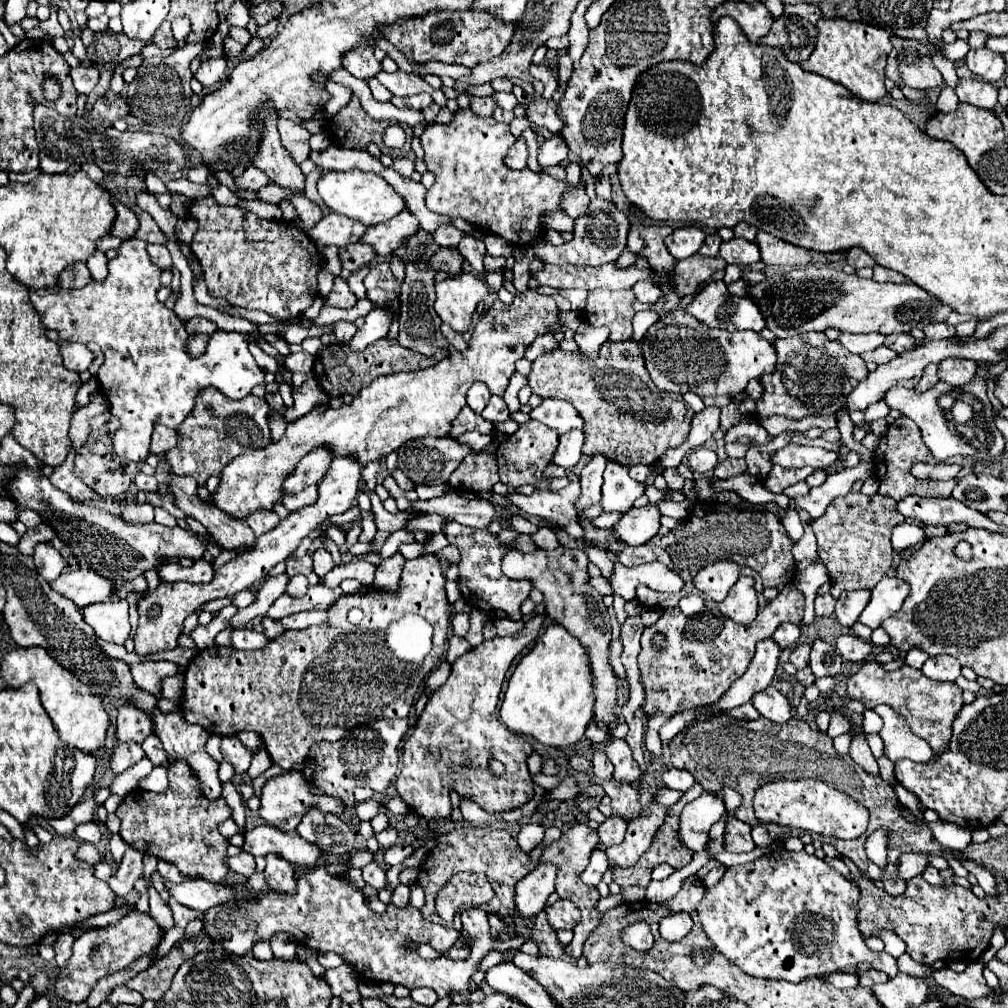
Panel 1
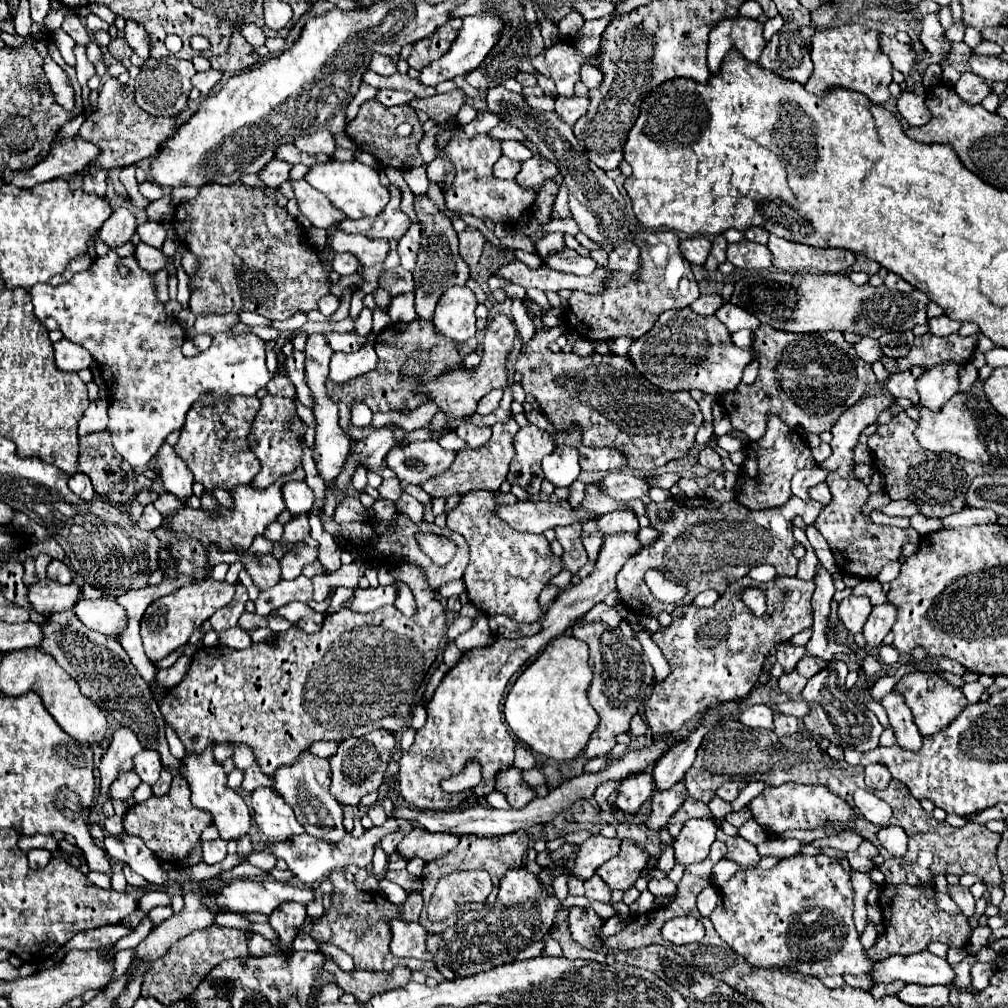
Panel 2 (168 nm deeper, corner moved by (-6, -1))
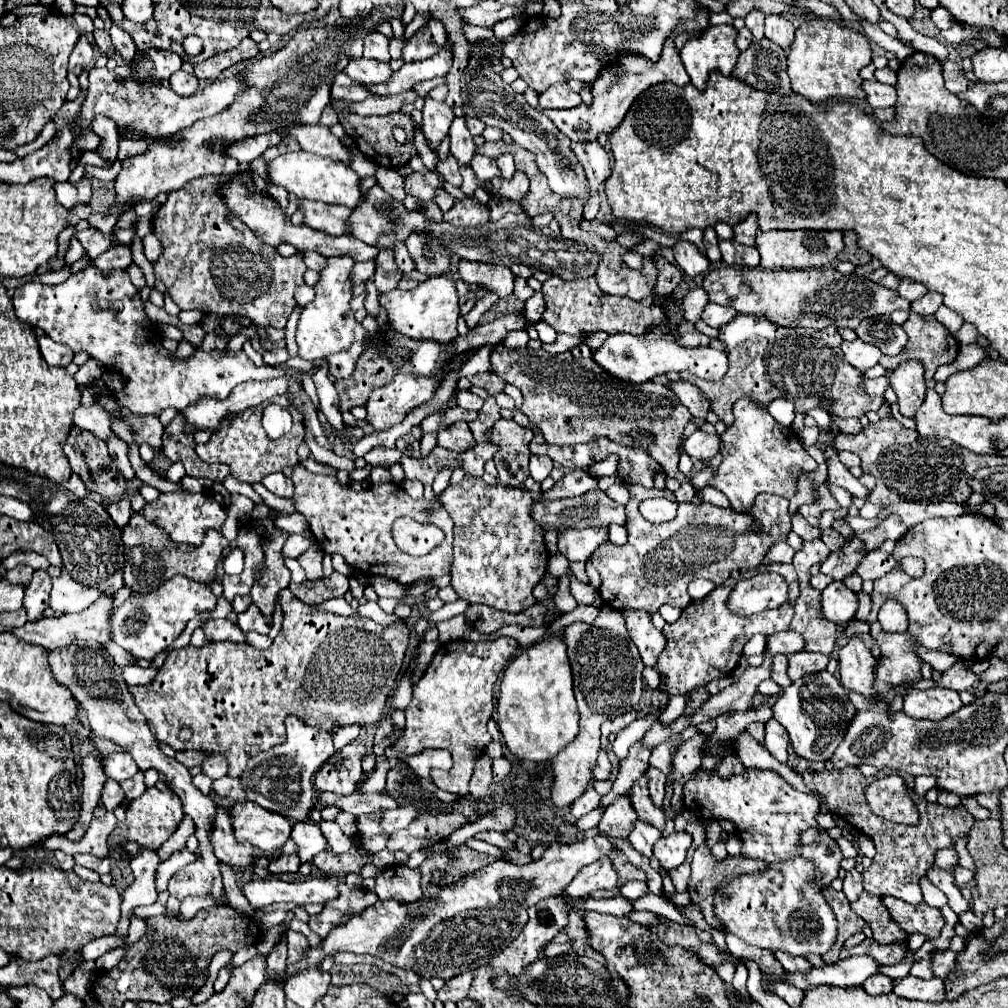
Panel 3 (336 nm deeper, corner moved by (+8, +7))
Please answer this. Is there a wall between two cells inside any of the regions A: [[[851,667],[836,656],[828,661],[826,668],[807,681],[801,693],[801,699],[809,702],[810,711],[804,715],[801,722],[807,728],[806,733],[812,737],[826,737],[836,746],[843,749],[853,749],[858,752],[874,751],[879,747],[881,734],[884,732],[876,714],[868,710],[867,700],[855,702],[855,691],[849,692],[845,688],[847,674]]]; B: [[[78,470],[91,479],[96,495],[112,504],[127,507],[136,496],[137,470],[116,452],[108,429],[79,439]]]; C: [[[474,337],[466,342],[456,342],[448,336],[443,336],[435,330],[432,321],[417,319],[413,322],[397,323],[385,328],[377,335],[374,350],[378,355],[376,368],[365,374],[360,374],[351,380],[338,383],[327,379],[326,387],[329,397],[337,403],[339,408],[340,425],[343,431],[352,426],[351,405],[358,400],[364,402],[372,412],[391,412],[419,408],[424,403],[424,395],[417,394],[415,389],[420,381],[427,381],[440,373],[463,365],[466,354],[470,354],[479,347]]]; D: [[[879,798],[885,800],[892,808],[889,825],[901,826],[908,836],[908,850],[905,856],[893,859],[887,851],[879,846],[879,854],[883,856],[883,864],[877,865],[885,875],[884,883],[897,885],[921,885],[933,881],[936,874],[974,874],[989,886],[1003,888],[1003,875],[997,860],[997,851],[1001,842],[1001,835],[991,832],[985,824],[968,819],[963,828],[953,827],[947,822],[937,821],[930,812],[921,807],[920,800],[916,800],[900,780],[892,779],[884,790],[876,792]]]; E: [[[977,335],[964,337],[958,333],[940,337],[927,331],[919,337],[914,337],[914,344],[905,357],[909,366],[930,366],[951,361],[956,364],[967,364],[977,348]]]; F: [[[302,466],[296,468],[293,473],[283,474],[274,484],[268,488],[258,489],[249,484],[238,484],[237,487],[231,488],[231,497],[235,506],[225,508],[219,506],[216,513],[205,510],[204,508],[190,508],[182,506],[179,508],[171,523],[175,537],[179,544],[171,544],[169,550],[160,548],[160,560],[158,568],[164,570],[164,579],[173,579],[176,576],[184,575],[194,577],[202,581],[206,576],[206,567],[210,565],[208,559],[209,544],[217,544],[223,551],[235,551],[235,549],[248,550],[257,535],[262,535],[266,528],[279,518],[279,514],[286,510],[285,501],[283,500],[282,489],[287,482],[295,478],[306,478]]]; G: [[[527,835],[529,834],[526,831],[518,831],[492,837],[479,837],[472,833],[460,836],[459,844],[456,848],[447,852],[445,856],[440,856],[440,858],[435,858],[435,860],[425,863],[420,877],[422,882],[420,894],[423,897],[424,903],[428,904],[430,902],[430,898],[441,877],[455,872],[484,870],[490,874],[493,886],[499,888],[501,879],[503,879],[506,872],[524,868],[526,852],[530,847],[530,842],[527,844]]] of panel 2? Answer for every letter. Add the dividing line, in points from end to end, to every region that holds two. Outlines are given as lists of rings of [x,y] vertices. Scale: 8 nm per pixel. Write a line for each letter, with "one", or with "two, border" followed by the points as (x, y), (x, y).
A: one
B: one
C: one
D: one
E: one
F: one
G: one

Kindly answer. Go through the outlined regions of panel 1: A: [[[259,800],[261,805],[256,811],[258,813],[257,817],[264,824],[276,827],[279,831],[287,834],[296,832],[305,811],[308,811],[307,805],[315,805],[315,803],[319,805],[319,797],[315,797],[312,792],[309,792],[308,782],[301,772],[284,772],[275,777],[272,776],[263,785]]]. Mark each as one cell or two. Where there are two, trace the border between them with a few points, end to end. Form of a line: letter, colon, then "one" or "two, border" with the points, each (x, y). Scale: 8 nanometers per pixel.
A: one

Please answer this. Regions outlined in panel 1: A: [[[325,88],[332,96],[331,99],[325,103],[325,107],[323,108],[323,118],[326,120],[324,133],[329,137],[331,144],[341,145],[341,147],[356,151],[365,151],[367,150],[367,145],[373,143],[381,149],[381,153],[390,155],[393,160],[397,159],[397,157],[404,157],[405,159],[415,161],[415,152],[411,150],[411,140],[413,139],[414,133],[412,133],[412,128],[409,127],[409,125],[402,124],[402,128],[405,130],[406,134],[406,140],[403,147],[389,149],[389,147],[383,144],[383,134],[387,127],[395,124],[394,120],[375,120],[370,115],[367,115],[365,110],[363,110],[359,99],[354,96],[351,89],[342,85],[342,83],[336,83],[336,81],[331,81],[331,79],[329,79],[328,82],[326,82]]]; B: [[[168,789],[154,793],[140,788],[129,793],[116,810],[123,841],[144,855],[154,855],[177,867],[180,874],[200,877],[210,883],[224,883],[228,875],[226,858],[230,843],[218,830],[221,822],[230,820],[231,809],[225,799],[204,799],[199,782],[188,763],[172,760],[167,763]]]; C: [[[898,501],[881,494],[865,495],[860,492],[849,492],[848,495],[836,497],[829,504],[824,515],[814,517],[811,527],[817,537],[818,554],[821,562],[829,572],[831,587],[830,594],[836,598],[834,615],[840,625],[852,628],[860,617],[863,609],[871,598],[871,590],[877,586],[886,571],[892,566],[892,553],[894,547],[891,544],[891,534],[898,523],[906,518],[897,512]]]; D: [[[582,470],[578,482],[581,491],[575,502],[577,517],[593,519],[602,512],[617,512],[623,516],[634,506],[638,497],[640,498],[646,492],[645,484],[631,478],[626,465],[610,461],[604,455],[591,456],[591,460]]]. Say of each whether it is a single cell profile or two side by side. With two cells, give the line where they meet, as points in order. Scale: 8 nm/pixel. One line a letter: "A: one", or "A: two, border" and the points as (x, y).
A: two, border (353, 95), (344, 106), (326, 121)
B: one
C: two, border (870, 590), (868, 588), (847, 590), (842, 592), (838, 598)
D: two, border (607, 459), (602, 473), (603, 482), (600, 489), (599, 504), (602, 511)

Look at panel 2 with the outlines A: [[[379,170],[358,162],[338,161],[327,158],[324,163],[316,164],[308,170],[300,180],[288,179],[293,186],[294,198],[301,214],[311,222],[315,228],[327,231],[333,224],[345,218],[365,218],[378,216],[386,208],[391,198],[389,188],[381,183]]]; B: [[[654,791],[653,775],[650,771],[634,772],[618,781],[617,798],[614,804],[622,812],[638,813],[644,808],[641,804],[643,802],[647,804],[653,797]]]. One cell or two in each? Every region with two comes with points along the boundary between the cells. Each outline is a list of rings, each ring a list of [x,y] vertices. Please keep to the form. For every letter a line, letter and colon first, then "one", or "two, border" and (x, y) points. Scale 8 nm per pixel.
A: two, border (303, 178), (318, 189), (346, 216)
B: one

